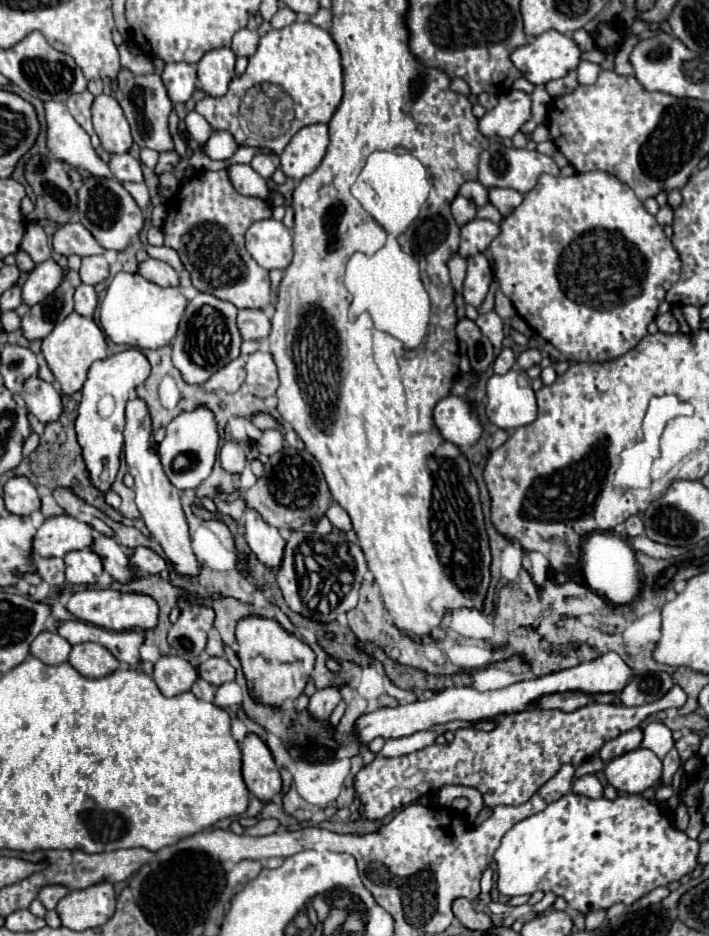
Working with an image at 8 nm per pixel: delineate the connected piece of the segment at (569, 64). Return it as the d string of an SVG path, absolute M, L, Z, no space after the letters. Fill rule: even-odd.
M546 31L512 53L512 63L534 83L548 83L566 77L580 63L580 47L576 41L558 31Z

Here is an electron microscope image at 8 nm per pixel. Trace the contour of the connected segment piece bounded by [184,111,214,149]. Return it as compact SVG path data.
M190 111L190 113L186 115L184 123L186 123L186 129L190 131L192 139L194 139L194 141L198 143L198 147L202 149L204 143L208 141L208 137L214 133L214 129L210 129L208 121L206 121L202 115L198 115L196 111Z

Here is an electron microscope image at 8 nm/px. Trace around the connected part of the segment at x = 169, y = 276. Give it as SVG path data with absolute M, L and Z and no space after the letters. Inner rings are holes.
M146 259L138 263L138 273L146 277L148 281L162 287L174 287L180 283L180 275L168 263L158 261L158 259Z

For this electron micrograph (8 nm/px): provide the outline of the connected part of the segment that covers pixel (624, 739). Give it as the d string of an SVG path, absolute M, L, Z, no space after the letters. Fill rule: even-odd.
M640 727L630 729L630 731L626 731L626 733L618 735L616 739L608 741L608 743L600 749L600 757L602 757L604 761L610 761L610 759L614 759L614 757L618 757L618 755L622 755L622 753L628 753L628 751L632 751L632 749L638 749L640 743L642 743L642 737L644 737L644 733L642 733Z

